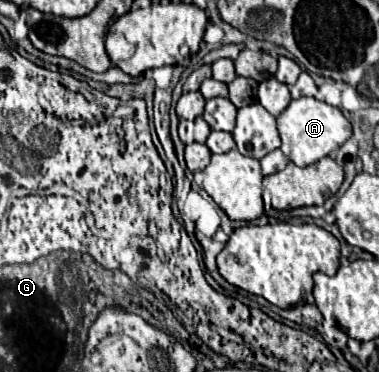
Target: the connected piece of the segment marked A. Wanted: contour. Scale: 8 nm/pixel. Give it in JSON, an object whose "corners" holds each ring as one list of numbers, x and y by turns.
{"corners":[[316,98,292,100,276,120,278,120,280,138,282,138,280,150,284,152,284,156,288,160,292,160,300,168,310,166,310,164,318,162,320,158,328,156,332,150,342,146,352,134,352,124,342,114,342,110,338,110,336,106,330,106,326,102,320,102]]}

